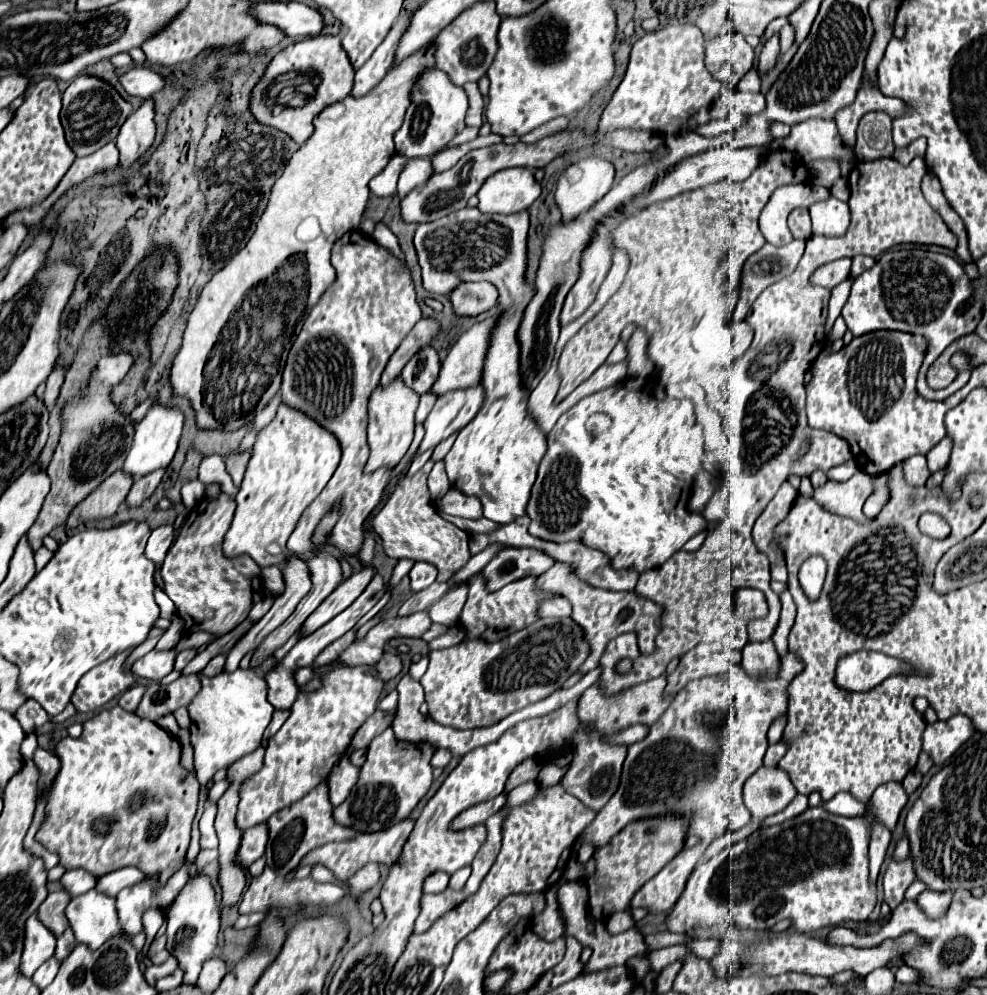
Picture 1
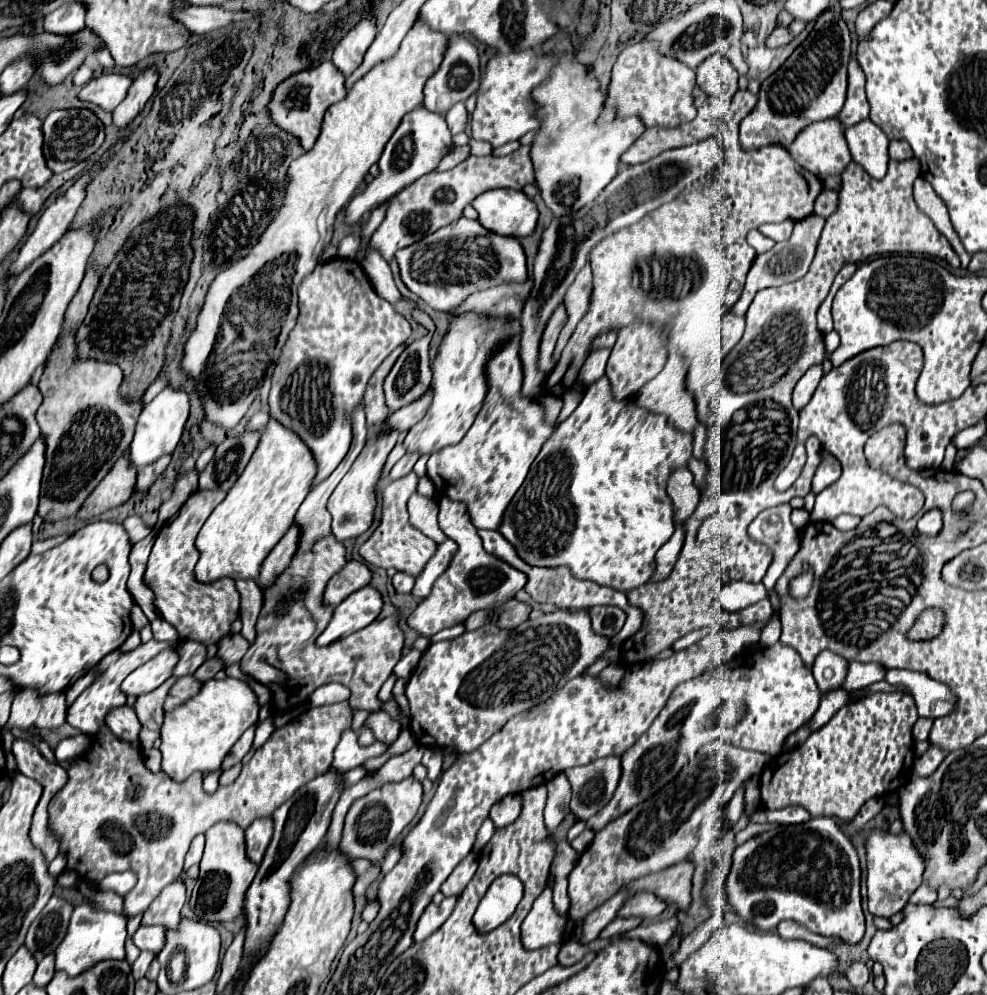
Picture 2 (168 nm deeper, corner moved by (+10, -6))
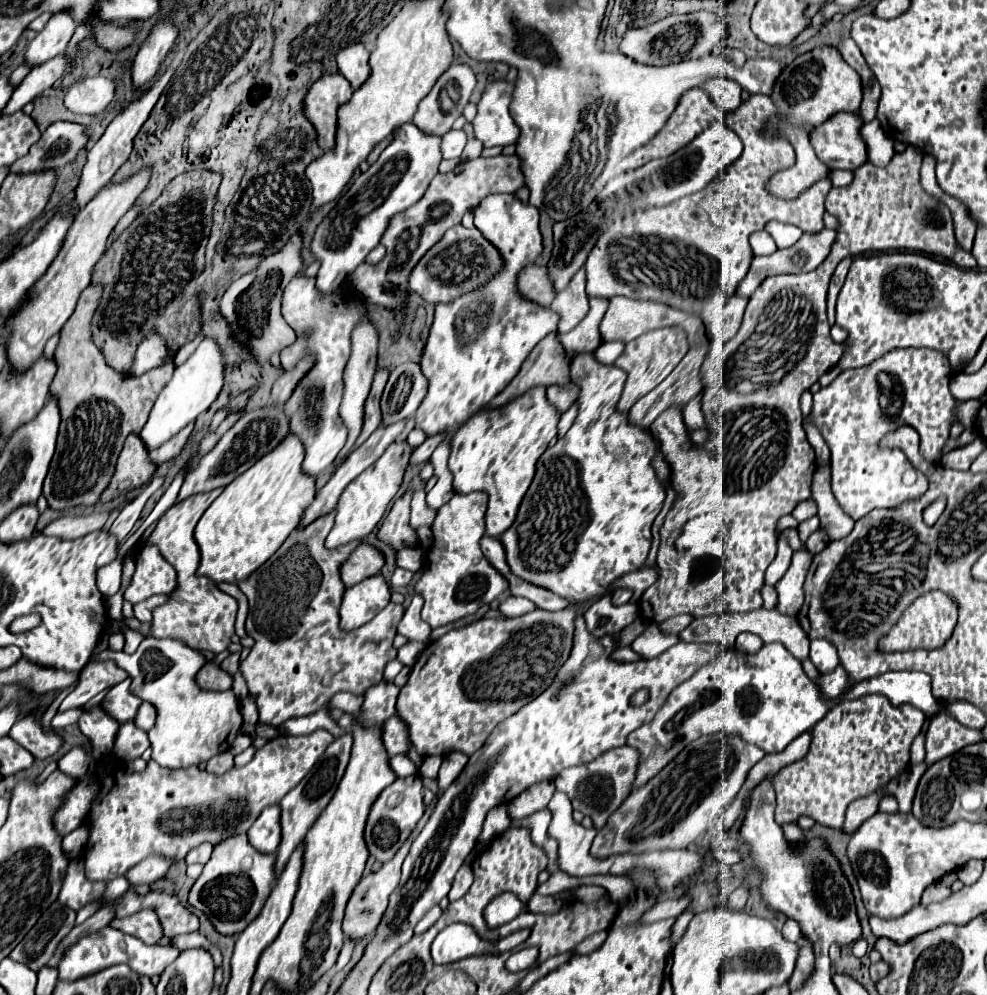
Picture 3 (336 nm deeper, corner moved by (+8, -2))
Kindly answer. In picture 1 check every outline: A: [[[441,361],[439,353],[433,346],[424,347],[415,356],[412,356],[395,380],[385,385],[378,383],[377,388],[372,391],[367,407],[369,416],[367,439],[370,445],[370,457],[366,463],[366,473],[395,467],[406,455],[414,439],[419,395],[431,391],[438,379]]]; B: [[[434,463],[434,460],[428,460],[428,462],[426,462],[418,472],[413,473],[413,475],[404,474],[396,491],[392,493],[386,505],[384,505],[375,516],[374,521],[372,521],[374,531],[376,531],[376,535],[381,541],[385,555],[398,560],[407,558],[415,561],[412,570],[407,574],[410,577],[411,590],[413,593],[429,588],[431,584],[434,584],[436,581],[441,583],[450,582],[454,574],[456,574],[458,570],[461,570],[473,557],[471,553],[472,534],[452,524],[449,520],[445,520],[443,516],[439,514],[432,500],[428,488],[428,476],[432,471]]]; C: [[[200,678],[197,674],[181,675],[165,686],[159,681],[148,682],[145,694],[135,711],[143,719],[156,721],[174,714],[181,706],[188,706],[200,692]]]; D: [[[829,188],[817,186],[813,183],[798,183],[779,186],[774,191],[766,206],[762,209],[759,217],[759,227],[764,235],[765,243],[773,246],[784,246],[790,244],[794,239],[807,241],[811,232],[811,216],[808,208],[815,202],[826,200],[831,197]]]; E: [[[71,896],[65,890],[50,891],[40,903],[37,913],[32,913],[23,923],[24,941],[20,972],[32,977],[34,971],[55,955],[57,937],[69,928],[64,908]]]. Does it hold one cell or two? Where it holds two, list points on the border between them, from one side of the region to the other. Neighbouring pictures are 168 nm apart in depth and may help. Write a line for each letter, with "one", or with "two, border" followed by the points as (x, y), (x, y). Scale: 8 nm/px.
A: two, border (399, 374), (401, 379), (419, 394)
B: two, border (415, 561), (422, 560), (431, 563), (437, 570), (437, 580)
C: one
D: two, border (807, 208), (797, 206), (786, 218), (789, 232), (795, 238)
E: two, border (37, 913), (36, 917), (57, 936)

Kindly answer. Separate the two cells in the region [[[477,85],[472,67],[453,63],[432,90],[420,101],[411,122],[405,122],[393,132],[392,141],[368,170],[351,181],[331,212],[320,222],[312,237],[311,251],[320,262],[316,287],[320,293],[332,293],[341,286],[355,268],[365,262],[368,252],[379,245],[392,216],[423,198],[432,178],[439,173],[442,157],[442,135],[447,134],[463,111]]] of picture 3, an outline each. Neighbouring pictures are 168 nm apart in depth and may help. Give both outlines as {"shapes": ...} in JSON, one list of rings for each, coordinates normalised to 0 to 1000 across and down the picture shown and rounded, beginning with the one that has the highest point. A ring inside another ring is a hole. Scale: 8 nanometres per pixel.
{"shapes":[[[[459,63],[452,71],[450,71],[446,78],[442,79],[438,90],[434,95],[426,102],[424,112],[418,117],[416,123],[420,123],[421,127],[430,131],[431,134],[438,134],[444,137],[453,135],[462,119],[469,116],[469,112],[475,102],[477,95],[483,85],[483,79],[478,71],[478,67],[473,63]]],[[[410,123],[398,133],[397,142],[373,171],[356,182],[335,213],[324,223],[316,238],[315,252],[324,263],[320,288],[324,294],[336,294],[360,269],[370,263],[373,253],[384,246],[397,217],[429,199],[438,179],[445,174],[448,137],[431,134],[420,123]]]]}

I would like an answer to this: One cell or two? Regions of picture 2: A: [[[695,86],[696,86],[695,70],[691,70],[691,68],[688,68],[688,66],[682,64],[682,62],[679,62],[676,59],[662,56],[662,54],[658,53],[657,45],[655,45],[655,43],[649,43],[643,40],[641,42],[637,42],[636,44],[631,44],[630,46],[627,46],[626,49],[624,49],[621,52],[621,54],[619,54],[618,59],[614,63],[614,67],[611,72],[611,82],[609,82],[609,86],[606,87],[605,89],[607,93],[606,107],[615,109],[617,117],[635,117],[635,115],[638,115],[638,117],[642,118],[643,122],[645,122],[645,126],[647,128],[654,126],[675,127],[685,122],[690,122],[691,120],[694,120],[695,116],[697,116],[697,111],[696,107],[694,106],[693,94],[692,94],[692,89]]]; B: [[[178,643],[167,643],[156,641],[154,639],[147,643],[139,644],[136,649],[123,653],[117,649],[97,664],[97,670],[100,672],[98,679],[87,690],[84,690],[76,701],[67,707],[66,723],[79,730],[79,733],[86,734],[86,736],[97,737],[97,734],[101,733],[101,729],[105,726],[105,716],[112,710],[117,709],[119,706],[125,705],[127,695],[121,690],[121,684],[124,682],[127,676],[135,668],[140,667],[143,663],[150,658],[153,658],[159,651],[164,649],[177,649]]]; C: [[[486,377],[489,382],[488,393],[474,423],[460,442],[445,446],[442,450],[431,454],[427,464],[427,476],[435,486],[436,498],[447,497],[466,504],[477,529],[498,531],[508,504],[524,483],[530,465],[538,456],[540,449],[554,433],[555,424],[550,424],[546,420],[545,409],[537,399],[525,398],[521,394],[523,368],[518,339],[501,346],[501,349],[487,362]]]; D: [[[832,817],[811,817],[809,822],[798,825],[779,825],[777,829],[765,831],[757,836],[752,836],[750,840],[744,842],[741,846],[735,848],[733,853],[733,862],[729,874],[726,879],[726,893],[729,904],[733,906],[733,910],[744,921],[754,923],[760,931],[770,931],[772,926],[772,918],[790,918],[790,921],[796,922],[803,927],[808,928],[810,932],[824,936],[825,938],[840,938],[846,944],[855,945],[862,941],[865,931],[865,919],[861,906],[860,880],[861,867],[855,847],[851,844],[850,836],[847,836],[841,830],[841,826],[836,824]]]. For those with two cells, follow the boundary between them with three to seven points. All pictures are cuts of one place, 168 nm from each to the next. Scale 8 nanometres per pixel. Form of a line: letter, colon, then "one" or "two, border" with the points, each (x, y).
A: one
B: one
C: one
D: one

